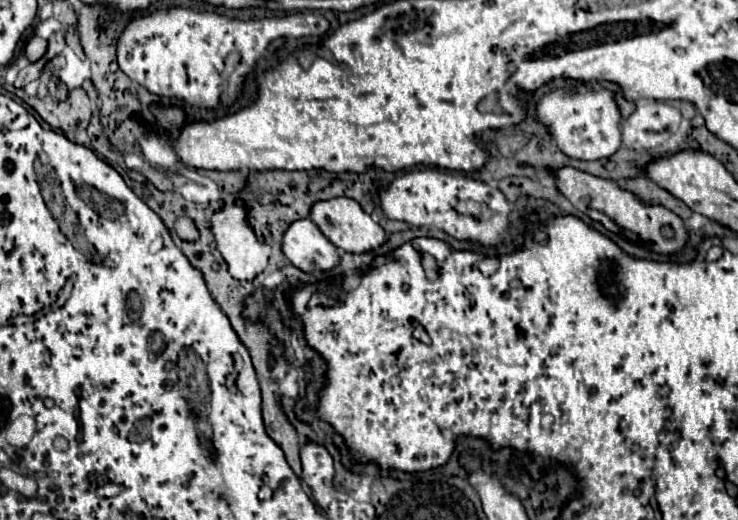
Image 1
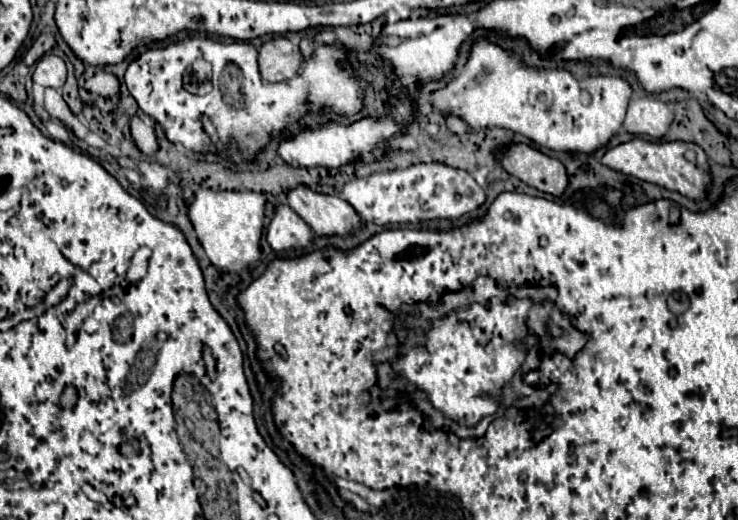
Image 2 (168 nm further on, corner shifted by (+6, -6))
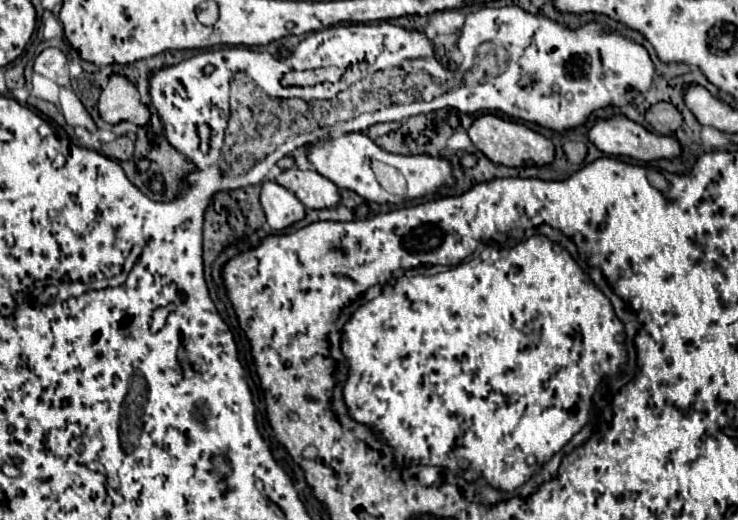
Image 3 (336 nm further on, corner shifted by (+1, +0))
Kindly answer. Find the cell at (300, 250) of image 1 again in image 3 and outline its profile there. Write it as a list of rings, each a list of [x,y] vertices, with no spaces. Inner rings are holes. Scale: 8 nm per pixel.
[[[264,181],[260,185],[260,205],[268,225],[276,231],[286,229],[288,225],[300,221],[306,213],[298,197],[284,189],[282,185],[278,185],[276,181]]]

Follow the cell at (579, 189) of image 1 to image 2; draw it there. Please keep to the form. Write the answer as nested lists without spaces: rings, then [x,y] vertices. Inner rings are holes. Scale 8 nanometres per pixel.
[[[519,143],[505,149],[501,155],[501,165],[513,177],[553,197],[563,197],[567,191],[569,179],[563,163],[539,153],[529,145]]]

